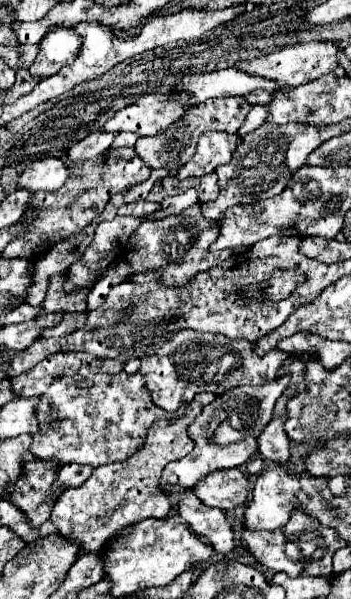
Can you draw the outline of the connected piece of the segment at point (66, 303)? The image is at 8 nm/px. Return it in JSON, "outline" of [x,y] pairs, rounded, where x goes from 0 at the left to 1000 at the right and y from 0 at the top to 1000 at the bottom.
{"outline":[[[194,452],[160,456],[142,462],[137,489],[131,489],[131,499],[120,506],[108,529],[137,526],[137,523],[234,523],[234,519],[245,519],[245,496],[256,486],[251,482],[217,482],[205,489],[182,486],[188,466],[194,466]]]}

